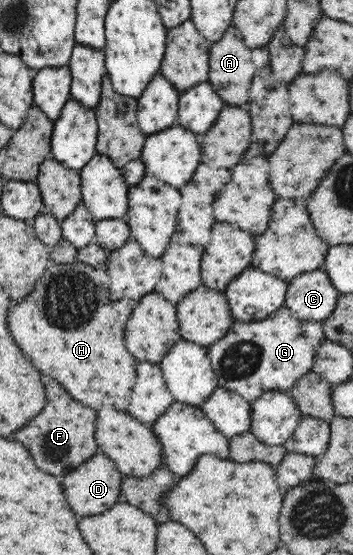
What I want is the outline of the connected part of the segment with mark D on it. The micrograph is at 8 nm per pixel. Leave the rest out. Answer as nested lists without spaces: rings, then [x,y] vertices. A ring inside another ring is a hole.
[[[104,452],[92,456],[88,461],[76,467],[72,473],[66,475],[64,481],[64,493],[66,499],[70,503],[70,507],[74,509],[74,513],[82,519],[82,517],[90,517],[90,515],[100,515],[107,512],[115,503],[121,501],[121,483],[123,474],[116,467],[116,464]]]

